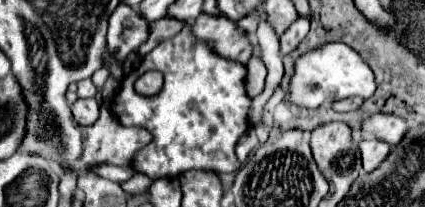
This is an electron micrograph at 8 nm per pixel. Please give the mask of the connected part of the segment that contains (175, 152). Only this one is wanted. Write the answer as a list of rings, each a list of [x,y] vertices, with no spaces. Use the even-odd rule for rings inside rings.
[[[183,22],[183,30],[177,36],[163,40],[151,54],[147,54],[147,58],[141,60],[141,64],[135,70],[131,70],[123,78],[113,98],[113,112],[117,114],[123,126],[143,126],[153,136],[153,140],[143,150],[139,150],[139,154],[135,154],[133,164],[135,170],[147,174],[153,180],[165,176],[173,178],[193,168],[211,170],[217,174],[237,172],[241,168],[241,162],[235,156],[235,146],[239,138],[247,132],[249,126],[247,112],[251,106],[251,98],[245,92],[245,76],[247,76],[245,64],[219,56],[207,42],[193,36],[189,22]],[[147,70],[159,70],[165,80],[161,92],[157,92],[155,96],[139,96],[133,88],[133,82]]]

